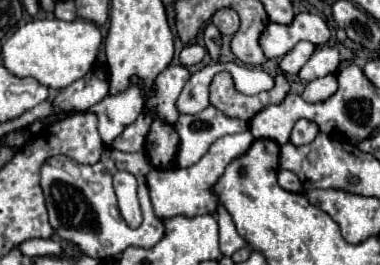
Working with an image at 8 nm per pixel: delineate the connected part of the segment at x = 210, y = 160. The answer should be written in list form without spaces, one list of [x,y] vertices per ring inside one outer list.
[[[244,131],[238,135],[224,135],[192,167],[152,169],[148,173],[148,187],[150,187],[150,197],[152,197],[152,205],[154,205],[156,215],[162,219],[162,217],[174,217],[174,215],[194,217],[194,215],[214,213],[218,207],[218,197],[214,195],[216,181],[224,175],[224,169],[228,167],[228,163],[242,157],[250,149],[252,143],[254,143],[254,137],[250,131]]]

